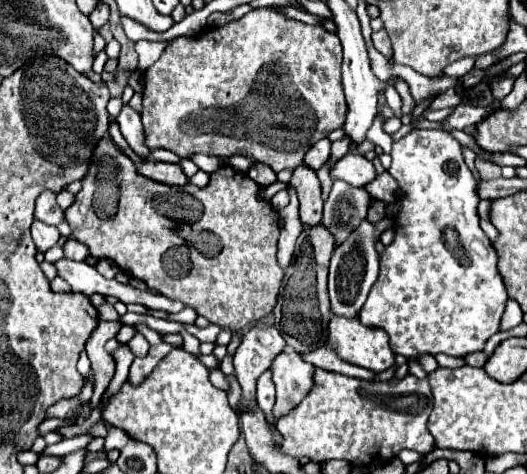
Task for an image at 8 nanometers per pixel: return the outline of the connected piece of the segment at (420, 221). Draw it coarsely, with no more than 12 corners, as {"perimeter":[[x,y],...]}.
{"perimeter":[[441,129],[392,144],[359,313],[407,359],[483,351],[509,297]]}

